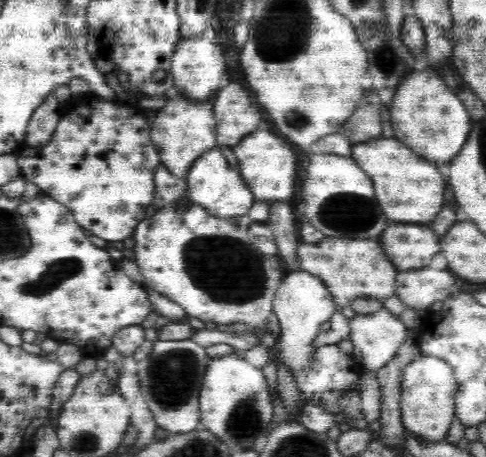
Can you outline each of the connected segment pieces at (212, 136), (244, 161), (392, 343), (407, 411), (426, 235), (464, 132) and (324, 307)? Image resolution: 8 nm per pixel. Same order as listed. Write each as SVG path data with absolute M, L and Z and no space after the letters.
M182 96L168 99L166 106L158 110L156 119L152 123L151 139L161 158L161 164L168 168L170 173L174 173L174 176L185 178L199 156L217 147L213 101L192 101Z
M254 130L250 135L243 138L231 151L236 155L239 164L239 173L244 183L250 188L258 202L288 202L296 186L301 182L298 180L296 152L286 140L274 136L268 130Z
M386 307L379 308L376 312L358 314L349 320L350 336L354 351L352 355L362 368L368 371L379 371L395 358L400 350L400 345L405 341L408 329L399 317L388 311Z
M418 355L404 367L401 382L401 419L408 430L422 441L444 441L455 416L457 383L453 368L441 358Z
M394 224L381 234L380 245L384 255L396 269L419 269L428 267L432 258L441 251L438 234L429 224Z
M414 72L402 80L390 106L390 122L394 138L432 162L452 160L470 134L470 116L462 100L434 72Z
M288 271L278 286L274 300L272 300L273 311L280 323L281 332L278 342L268 348L268 360L276 364L284 364L292 372L293 378L302 371L311 367L315 346L313 341L320 334L320 326L328 322L337 311L334 297L328 290L326 284L318 276L306 271Z

